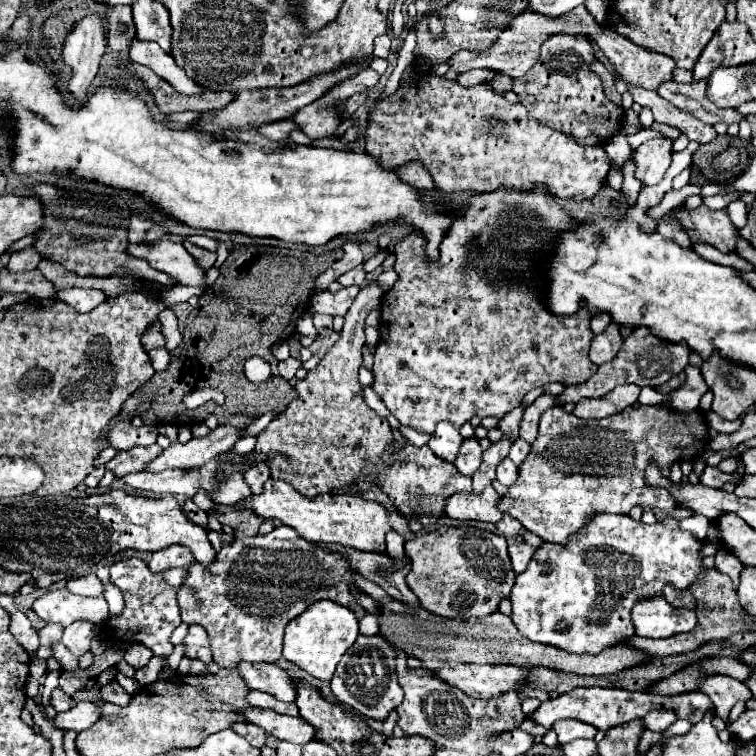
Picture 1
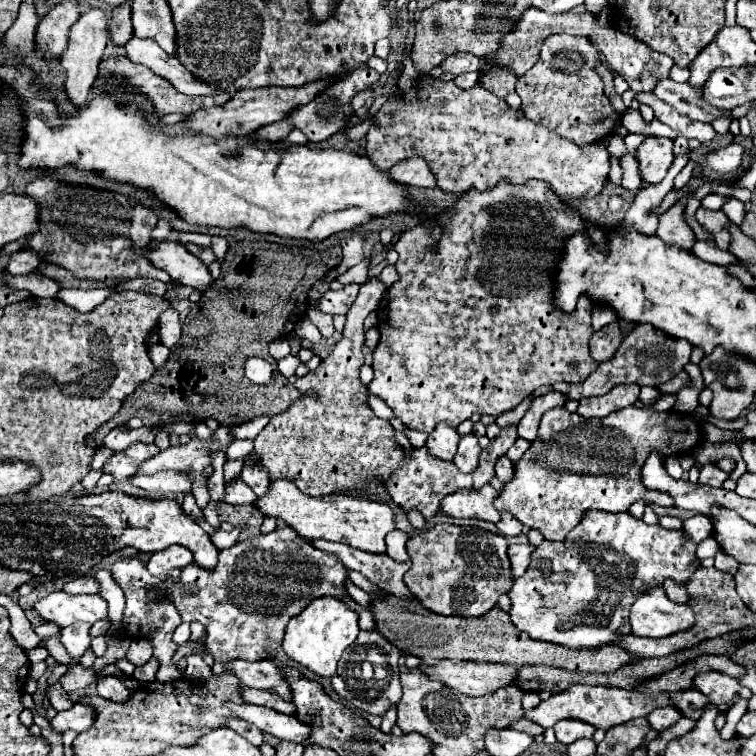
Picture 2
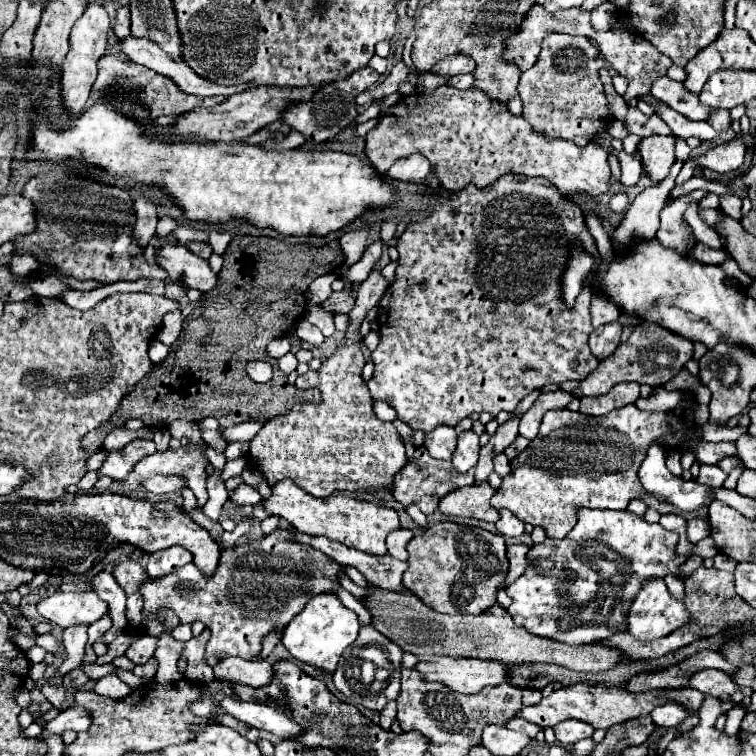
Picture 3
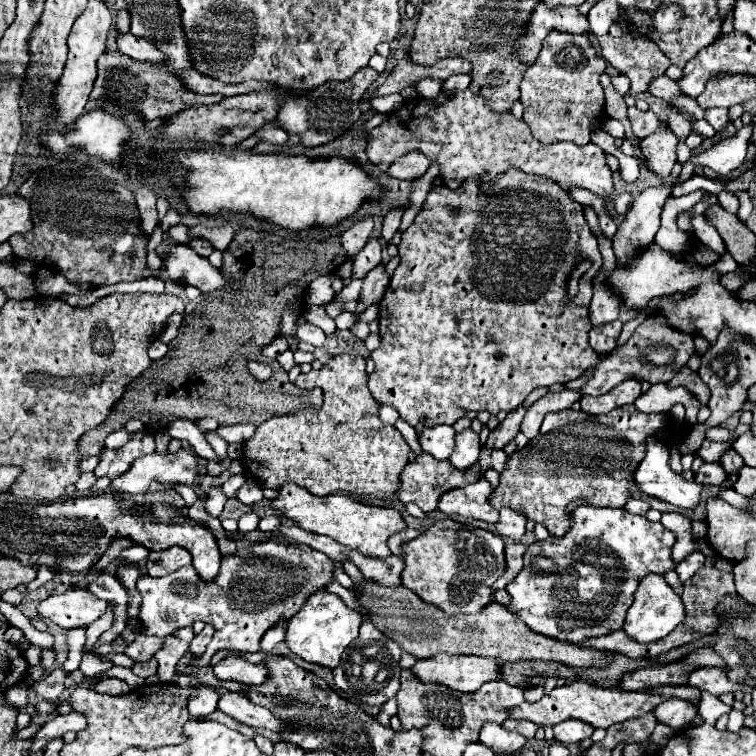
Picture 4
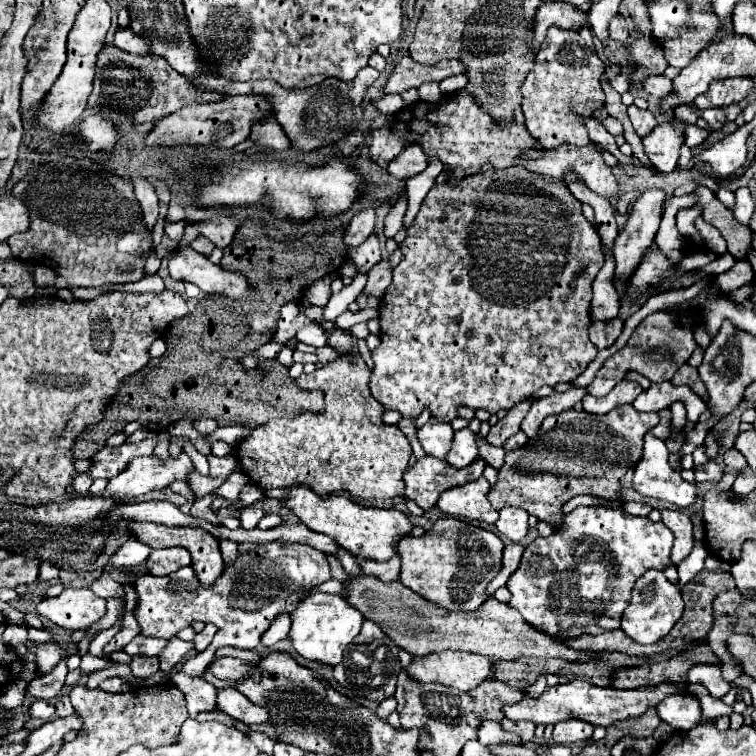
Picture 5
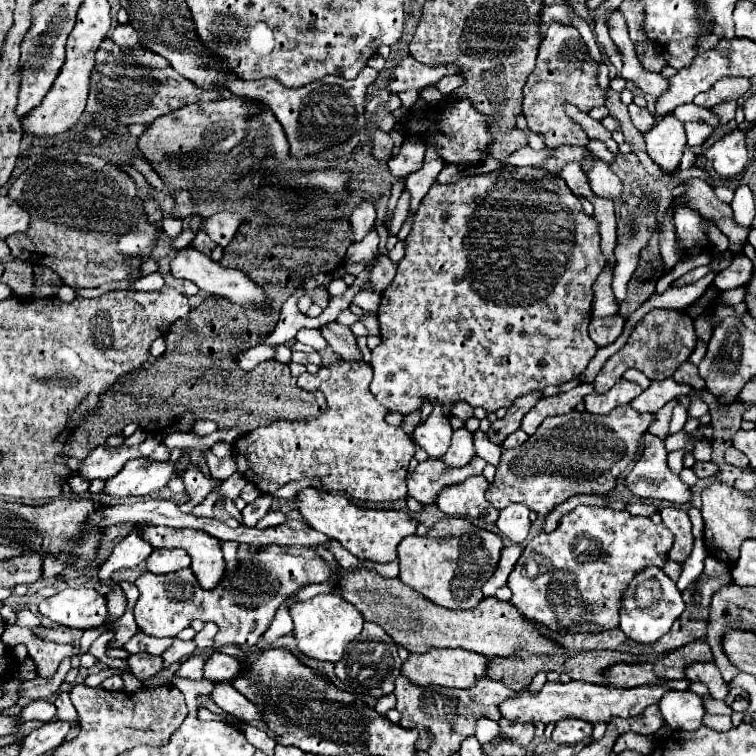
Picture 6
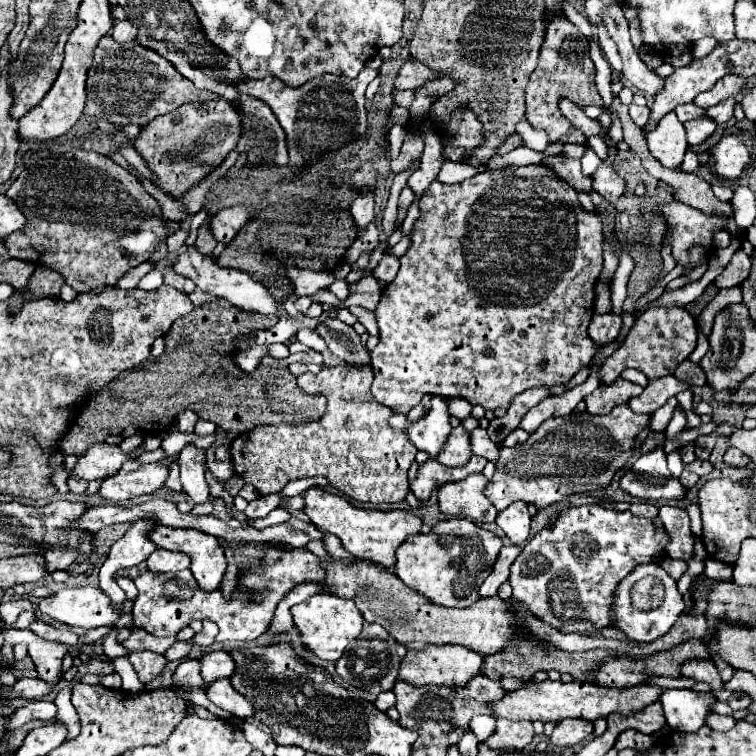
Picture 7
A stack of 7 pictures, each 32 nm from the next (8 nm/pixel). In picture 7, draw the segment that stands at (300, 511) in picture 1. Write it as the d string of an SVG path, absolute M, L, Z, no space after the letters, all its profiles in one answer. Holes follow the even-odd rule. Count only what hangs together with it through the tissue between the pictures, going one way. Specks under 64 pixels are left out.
M308 488L304 492L304 514L324 534L340 538L342 546L358 560L370 560L382 566L396 564L396 548L412 534L418 534L422 520L408 510L364 510L352 506L344 496L324 492L322 488Z

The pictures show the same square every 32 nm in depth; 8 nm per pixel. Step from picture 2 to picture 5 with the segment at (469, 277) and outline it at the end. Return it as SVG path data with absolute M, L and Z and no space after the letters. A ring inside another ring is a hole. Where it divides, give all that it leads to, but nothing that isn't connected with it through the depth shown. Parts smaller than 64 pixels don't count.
M510 166L502 172L476 174L460 180L458 186L436 184L426 200L412 226L406 232L406 238L400 244L402 262L394 268L392 284L380 302L380 340L382 344L372 352L374 370L370 376L370 392L372 396L386 408L394 408L402 414L402 418L416 420L422 410L430 410L430 416L436 420L452 422L458 418L458 408L468 406L472 410L488 410L496 414L498 410L510 410L520 400L526 400L540 386L554 386L558 382L576 380L588 364L596 358L596 348L588 340L590 328L590 300L592 300L592 282L598 270L604 264L604 256L600 250L600 236L596 228L584 218L584 214L570 212L570 190L550 176L534 174L524 170L522 166Z

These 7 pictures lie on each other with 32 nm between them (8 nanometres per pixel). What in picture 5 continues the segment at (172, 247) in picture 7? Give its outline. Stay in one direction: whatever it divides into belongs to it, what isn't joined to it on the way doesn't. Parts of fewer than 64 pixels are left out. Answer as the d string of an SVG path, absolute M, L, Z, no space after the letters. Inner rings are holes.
M216 214L210 222L202 222L202 224L188 224L185 227L182 240L178 242L178 246L190 245L196 236L206 236L210 242L214 242L218 248L226 248L236 232L236 218L234 216L226 216L226 214Z

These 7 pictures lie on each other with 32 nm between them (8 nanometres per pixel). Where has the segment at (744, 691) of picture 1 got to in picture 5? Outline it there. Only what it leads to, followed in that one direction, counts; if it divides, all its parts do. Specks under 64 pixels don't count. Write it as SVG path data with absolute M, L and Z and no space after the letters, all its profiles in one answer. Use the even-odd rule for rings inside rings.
M712 664L694 666L688 672L688 682L690 684L702 684L714 698L722 698L732 688L736 688L732 682L726 682L724 676L722 676L722 672L720 672L720 668L712 666Z

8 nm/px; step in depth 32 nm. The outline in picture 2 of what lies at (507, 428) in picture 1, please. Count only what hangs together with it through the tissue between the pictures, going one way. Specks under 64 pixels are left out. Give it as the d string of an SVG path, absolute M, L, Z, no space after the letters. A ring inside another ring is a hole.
M526 397L514 410L505 412L498 416L496 418L497 425L500 428L505 428L508 425L517 425L533 400L534 399L531 397Z

